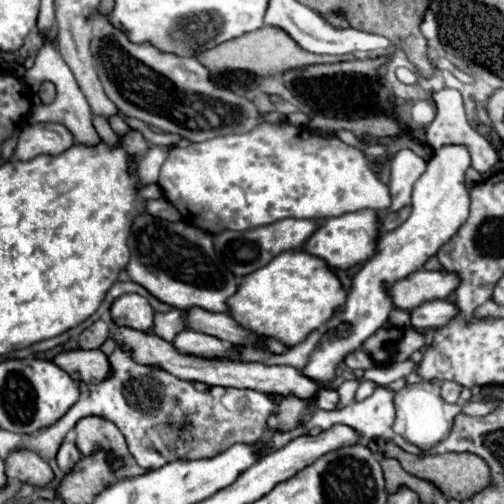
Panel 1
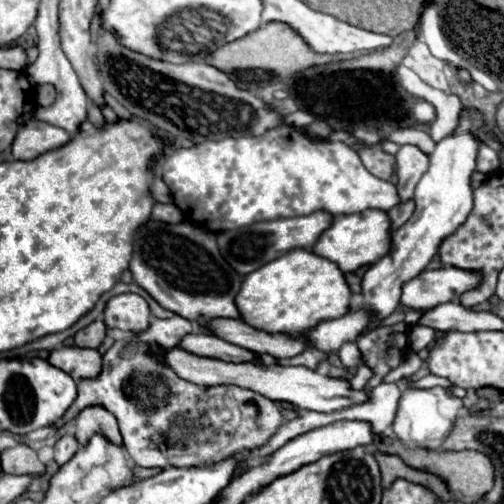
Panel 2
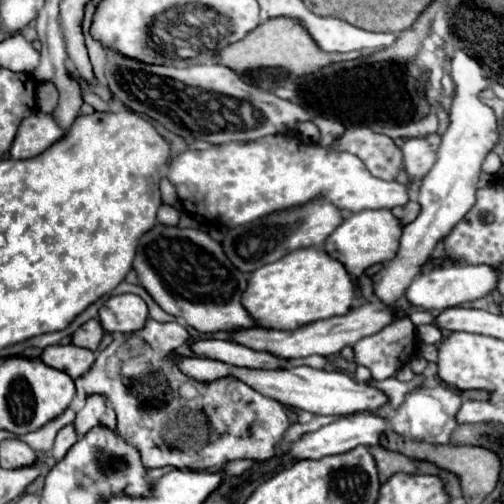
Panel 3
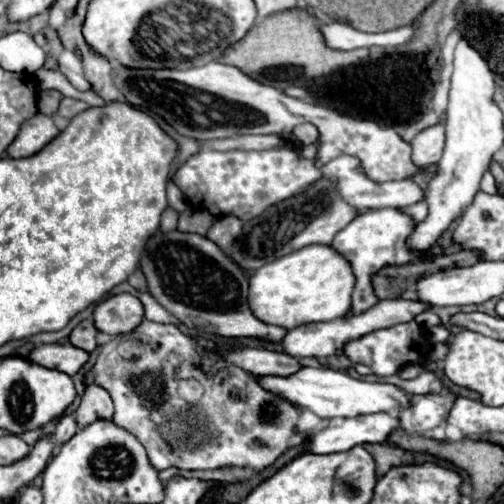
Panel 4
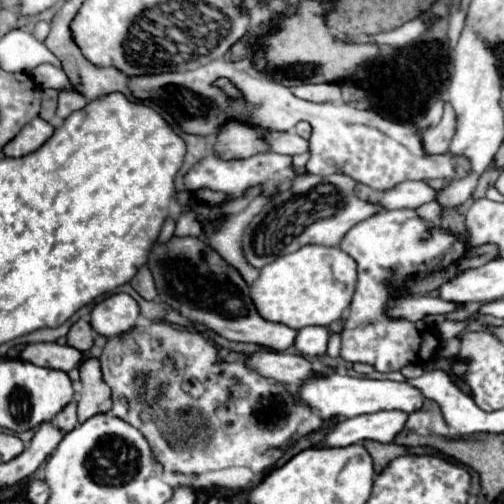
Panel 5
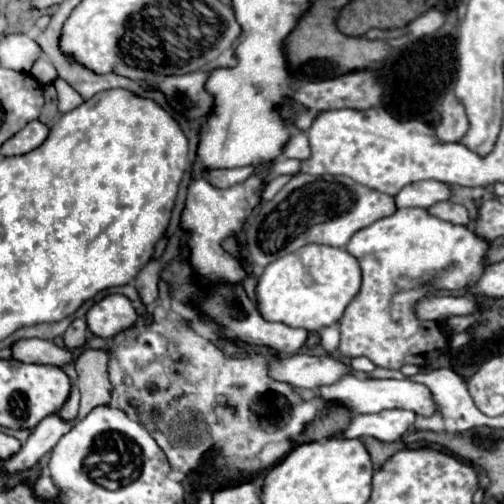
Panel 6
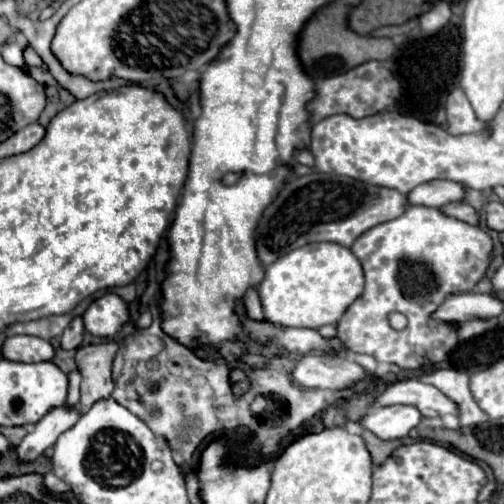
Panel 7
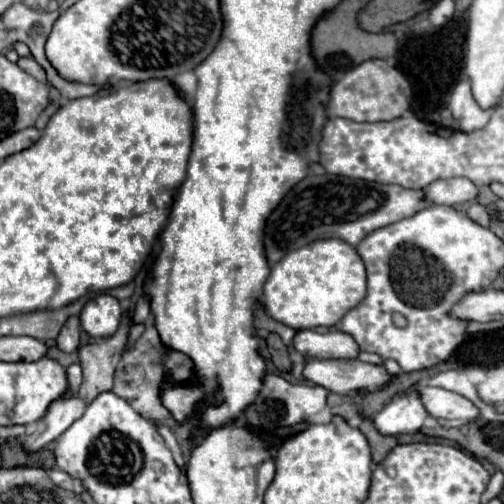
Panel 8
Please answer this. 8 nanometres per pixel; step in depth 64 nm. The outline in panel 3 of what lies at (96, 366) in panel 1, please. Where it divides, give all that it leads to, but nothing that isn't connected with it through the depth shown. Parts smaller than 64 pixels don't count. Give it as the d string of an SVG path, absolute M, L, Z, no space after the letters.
M66 344L66 346L48 346L42 352L42 360L44 364L66 372L70 378L78 378L82 374L88 372L88 368L94 364L94 352L74 346L74 344Z

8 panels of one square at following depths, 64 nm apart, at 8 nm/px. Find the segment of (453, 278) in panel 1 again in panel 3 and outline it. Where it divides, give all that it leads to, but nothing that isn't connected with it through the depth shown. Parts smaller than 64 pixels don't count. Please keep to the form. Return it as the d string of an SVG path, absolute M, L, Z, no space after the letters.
M446 264L442 268L424 270L408 288L406 298L412 306L424 308L424 310L444 310L450 306L462 306L464 302L474 302L478 298L488 296L496 290L496 282L500 278L500 270L494 270L486 264L480 266L456 266Z

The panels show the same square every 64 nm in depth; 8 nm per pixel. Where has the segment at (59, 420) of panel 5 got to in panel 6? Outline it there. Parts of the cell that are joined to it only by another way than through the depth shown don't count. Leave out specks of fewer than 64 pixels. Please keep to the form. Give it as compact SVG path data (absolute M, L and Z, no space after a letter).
M72 388L68 402L64 404L64 408L58 412L58 416L64 416L64 420L76 420L78 414L78 402L80 402L80 394L76 388Z

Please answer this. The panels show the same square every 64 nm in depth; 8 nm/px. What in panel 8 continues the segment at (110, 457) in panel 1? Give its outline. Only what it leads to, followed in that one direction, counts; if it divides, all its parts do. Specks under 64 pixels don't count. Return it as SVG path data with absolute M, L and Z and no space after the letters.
M124 318L114 336L78 348L80 366L84 372L84 380L80 384L80 398L86 404L90 404L100 392L112 390L114 368L126 348L128 328L128 318Z

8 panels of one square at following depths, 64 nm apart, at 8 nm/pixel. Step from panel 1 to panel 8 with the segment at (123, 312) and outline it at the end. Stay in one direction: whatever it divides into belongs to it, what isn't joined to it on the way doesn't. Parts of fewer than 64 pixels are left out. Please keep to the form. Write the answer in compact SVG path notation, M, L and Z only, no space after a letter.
M110 294L96 296L94 300L86 302L86 306L80 312L82 328L94 338L112 336L118 330L120 320L122 320L120 302Z

